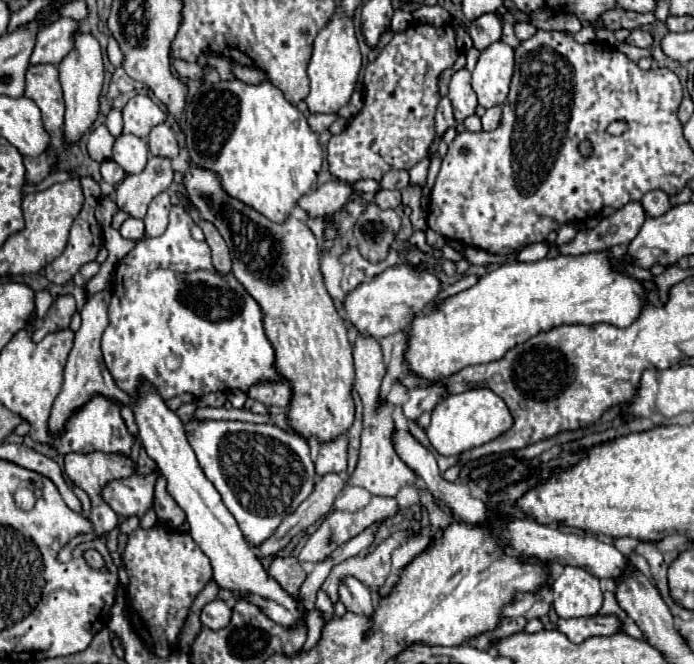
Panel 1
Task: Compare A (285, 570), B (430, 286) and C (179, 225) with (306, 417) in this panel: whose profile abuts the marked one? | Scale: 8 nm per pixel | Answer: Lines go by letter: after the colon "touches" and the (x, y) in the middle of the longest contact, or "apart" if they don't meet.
A: apart
B: touches (344, 320)
C: touches (262, 323)

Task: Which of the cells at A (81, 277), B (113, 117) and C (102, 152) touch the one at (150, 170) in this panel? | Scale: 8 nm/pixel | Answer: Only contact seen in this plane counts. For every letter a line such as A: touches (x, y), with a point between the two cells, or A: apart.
A: apart
B: apart
C: apart

